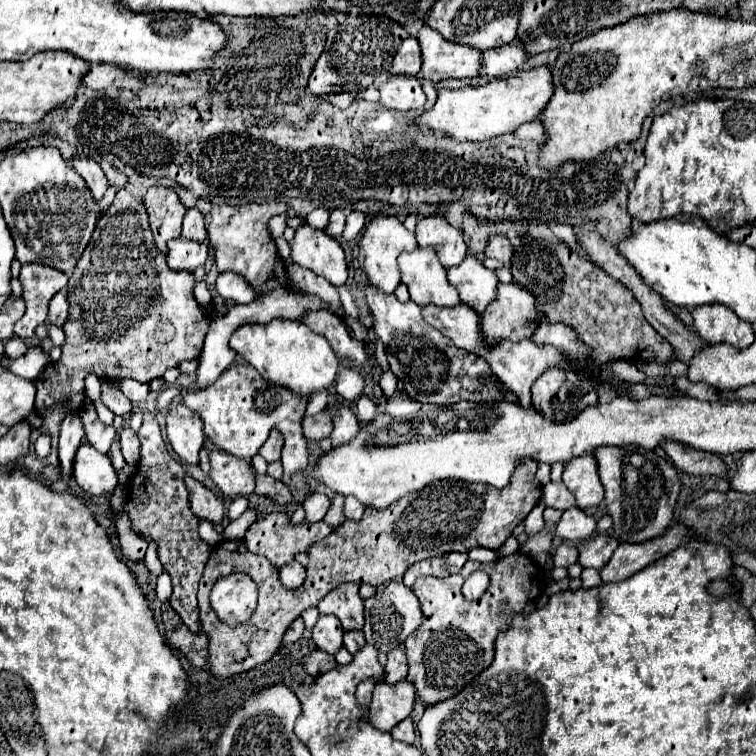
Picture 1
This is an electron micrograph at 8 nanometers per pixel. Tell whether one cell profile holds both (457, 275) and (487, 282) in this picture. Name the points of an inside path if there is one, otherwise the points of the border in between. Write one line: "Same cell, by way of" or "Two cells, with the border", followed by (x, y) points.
Same cell, by way of (472, 276)

